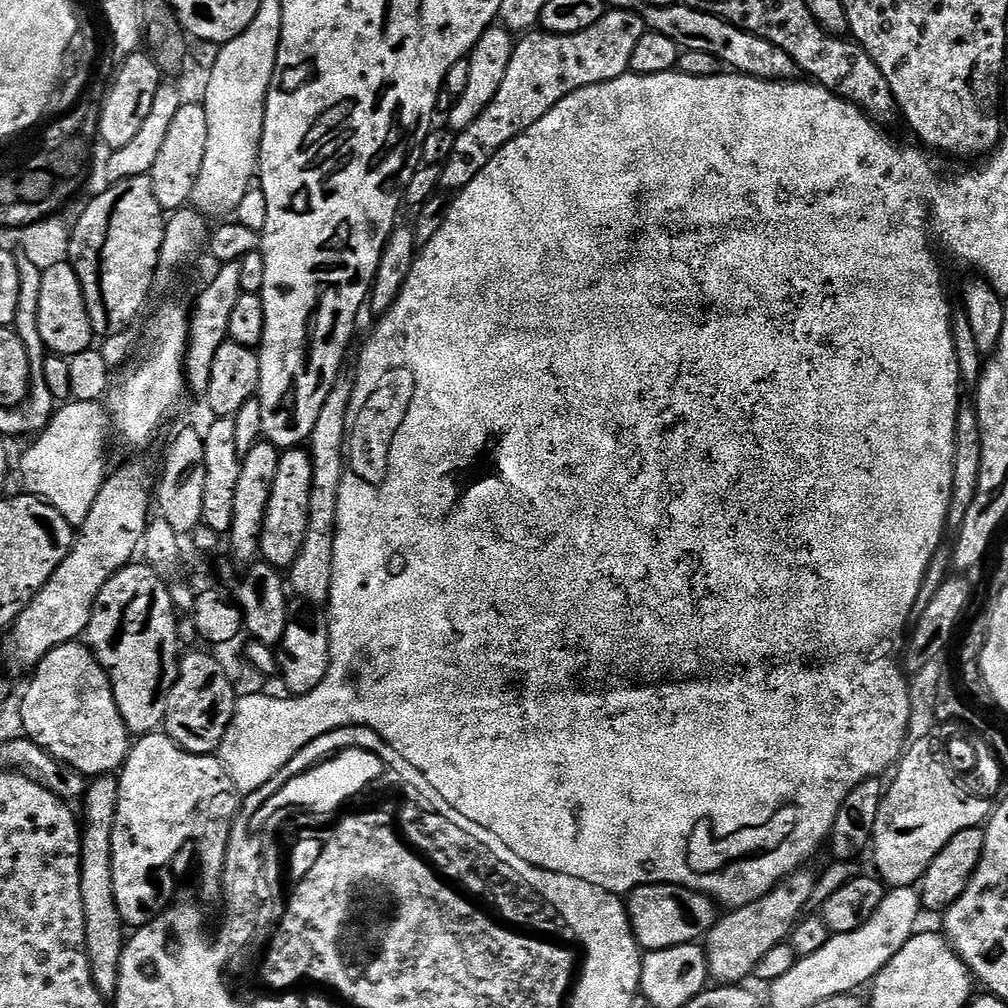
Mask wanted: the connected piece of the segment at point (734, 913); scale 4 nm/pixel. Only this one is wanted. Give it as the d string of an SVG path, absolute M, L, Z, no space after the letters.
M775 886L761 893L756 900L743 904L741 908L725 911L720 921L707 929L708 960L706 956L706 972L716 982L740 982L749 975L752 967L768 951L777 947L788 936L794 927L792 919L800 908L800 900L788 888Z

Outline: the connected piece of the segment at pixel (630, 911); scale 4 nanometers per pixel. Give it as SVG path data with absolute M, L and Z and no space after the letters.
M641 884L627 893L626 900L628 905L624 912L628 915L627 931L644 952L657 952L693 943L697 939L695 936L705 935L710 924L708 912L704 909L705 901L692 894L685 895L681 889L670 884Z

